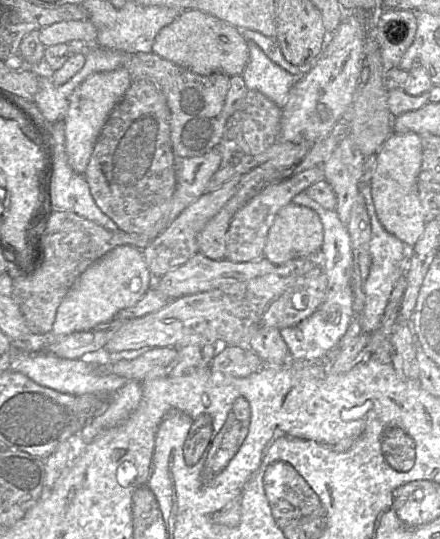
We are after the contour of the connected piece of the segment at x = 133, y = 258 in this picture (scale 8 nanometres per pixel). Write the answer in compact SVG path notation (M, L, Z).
M131 245L115 247L89 266L74 282L57 309L51 334L59 338L112 320L120 310L135 305L152 287L154 280L142 250Z

